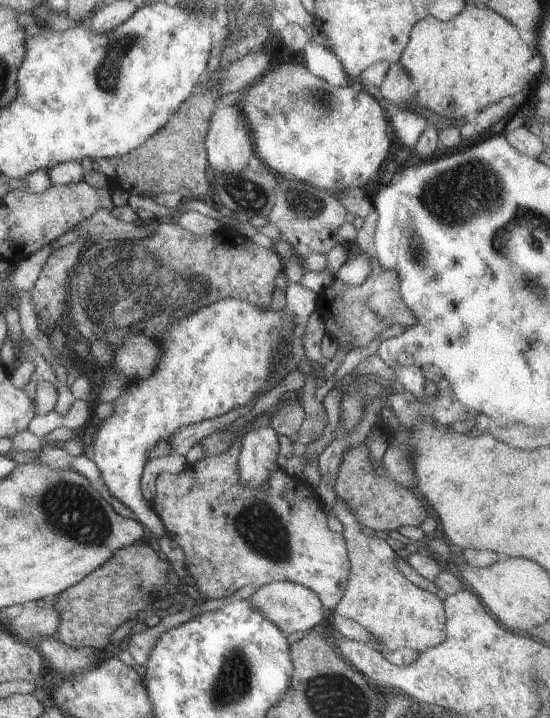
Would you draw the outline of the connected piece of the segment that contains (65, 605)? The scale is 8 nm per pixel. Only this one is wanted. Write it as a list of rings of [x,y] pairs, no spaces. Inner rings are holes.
[[[148,544],[124,546],[80,582],[48,599],[60,614],[60,626],[53,636],[70,648],[104,649],[108,644],[113,644],[112,637],[118,627],[132,620],[134,614],[147,610],[159,599],[160,586],[175,583],[174,568],[165,556]]]

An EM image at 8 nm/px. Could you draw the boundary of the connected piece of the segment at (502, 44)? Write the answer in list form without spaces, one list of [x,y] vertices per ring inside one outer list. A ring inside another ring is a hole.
[[[467,4],[466,10],[462,10],[452,20],[441,21],[428,17],[417,22],[410,31],[410,42],[404,54],[396,64],[389,65],[388,72],[375,94],[384,96],[399,108],[416,110],[422,106],[442,116],[445,122],[464,118],[523,90],[524,82],[528,82],[524,80],[528,73],[526,62],[534,53],[520,37],[518,29],[503,16],[492,12],[489,7],[478,8],[475,4]]]

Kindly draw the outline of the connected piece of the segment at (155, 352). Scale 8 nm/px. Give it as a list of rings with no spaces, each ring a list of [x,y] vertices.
[[[130,334],[115,348],[114,362],[110,368],[122,372],[130,381],[146,380],[152,376],[158,360],[162,356],[160,342],[143,334]]]

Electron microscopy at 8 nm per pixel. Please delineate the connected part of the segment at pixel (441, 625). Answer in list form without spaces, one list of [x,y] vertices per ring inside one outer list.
[[[337,498],[334,506],[326,512],[343,524],[348,558],[351,562],[344,596],[333,612],[358,622],[378,638],[381,646],[385,645],[390,650],[406,647],[421,653],[442,644],[447,637],[446,614],[438,594],[432,594],[412,584],[400,574],[394,566],[395,551],[386,539],[362,533],[364,526],[358,524],[356,516],[340,498]]]

